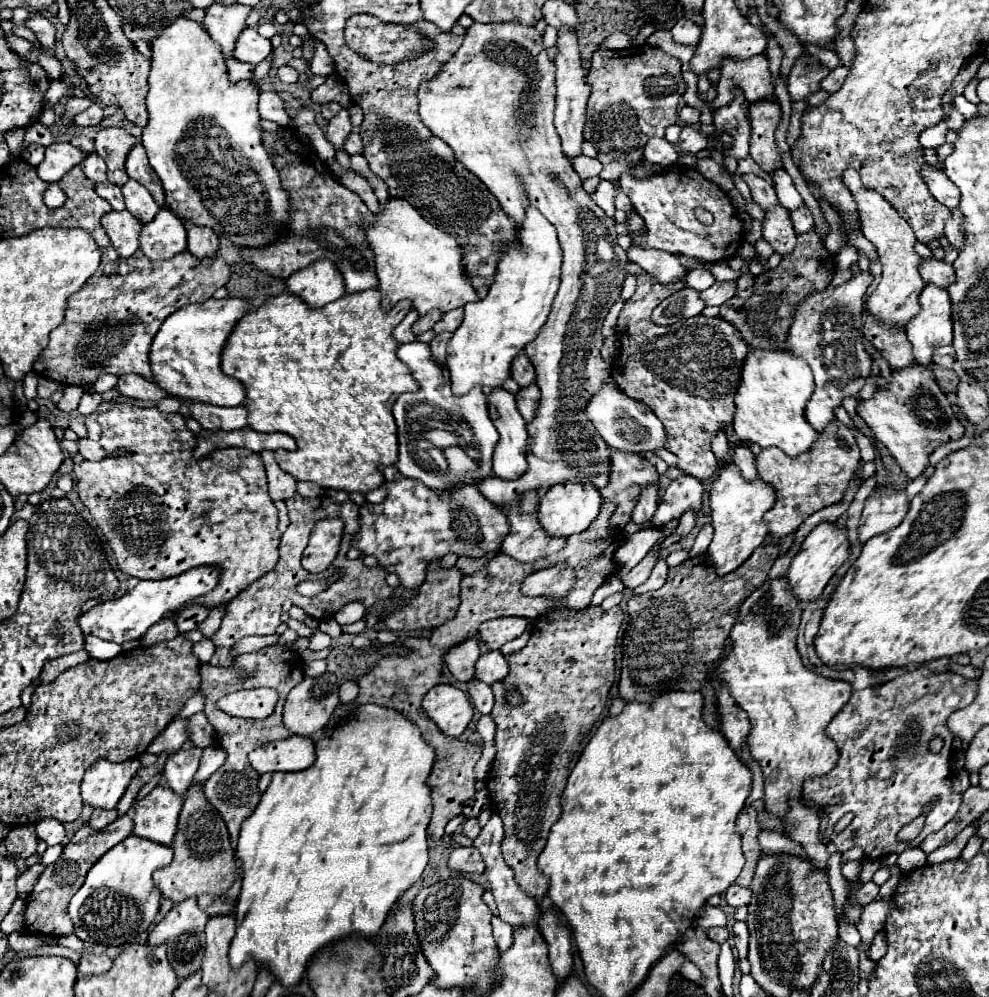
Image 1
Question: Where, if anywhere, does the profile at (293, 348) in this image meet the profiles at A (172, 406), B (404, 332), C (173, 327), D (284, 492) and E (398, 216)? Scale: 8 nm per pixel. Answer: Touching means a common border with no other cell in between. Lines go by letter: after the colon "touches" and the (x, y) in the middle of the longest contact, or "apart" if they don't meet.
A: apart
B: touches (397, 324)
C: touches (220, 358)
D: touches (282, 469)
E: touches (392, 305)

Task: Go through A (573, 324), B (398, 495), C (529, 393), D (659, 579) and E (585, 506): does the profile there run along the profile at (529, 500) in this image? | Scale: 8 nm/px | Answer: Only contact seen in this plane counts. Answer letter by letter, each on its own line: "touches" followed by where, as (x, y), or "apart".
A: touches (520, 497)
B: touches (508, 527)
C: apart
D: apart
E: touches (542, 527)

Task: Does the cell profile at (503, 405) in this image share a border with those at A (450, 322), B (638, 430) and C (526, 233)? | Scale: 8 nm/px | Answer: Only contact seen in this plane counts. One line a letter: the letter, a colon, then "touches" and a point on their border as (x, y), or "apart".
A: apart
B: apart
C: touches (494, 388)

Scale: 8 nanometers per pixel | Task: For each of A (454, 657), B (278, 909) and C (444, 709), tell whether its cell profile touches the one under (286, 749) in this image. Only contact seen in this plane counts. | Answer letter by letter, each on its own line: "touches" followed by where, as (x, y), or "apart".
A: apart
B: touches (303, 768)
C: apart

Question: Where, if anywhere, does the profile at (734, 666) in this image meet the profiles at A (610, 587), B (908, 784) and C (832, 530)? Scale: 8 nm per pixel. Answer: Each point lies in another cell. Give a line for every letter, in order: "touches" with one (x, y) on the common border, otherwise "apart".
A: apart
B: touches (834, 744)
C: touches (791, 588)

